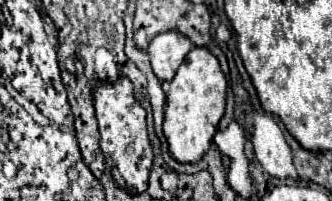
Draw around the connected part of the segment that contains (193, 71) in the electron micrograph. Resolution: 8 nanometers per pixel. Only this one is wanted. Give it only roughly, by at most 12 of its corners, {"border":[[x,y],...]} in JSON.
{"border":[[194,47],[170,81],[164,135],[198,163],[226,105],[226,77]]}

